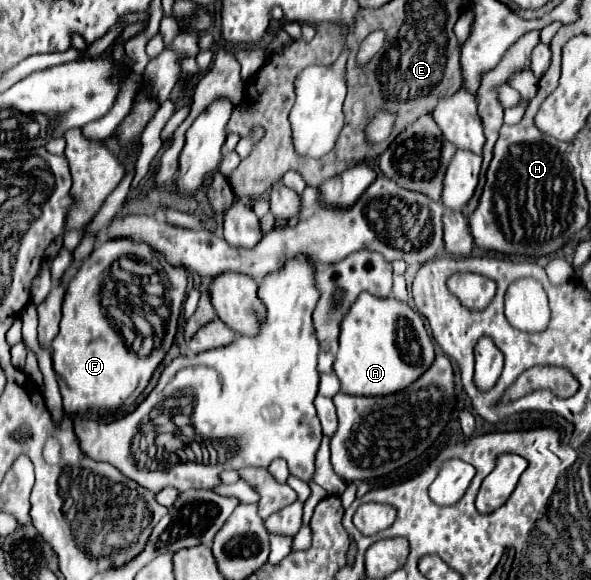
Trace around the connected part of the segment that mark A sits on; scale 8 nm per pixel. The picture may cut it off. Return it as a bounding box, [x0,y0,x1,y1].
[334,292,434,396]

